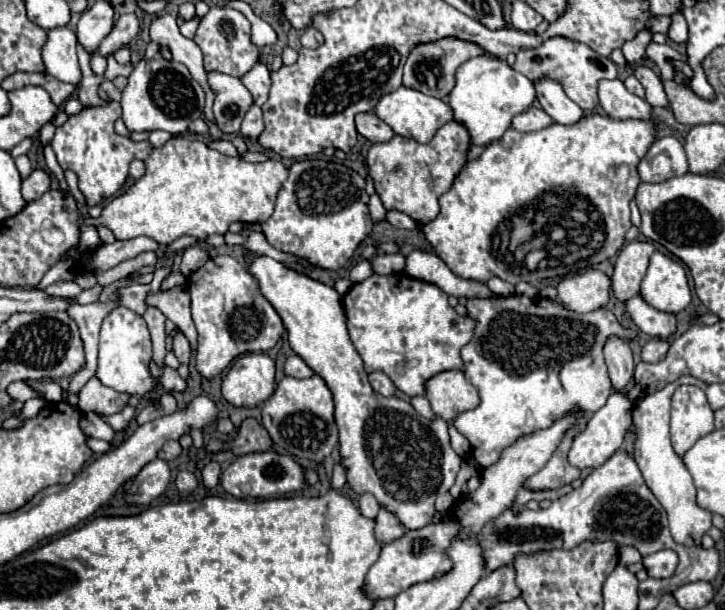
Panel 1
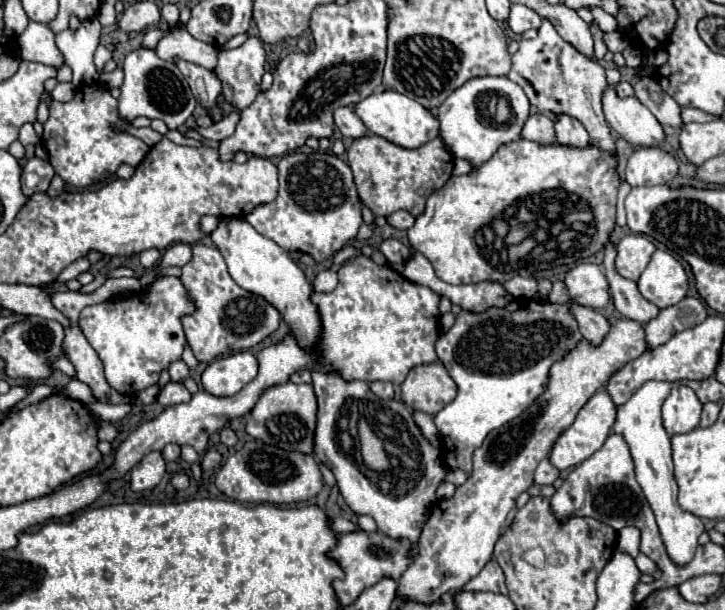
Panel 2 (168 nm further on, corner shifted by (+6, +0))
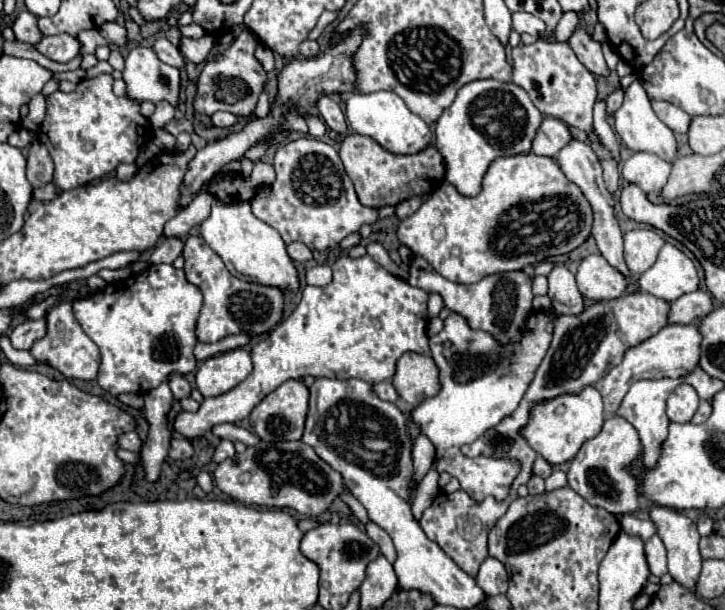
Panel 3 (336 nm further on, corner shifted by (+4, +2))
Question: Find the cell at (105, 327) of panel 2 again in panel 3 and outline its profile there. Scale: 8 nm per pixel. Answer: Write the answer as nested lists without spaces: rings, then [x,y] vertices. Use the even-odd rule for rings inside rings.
[[[152,264],[144,272],[134,274],[122,282],[108,284],[106,288],[72,302],[74,316],[82,330],[96,342],[102,354],[100,370],[96,382],[110,394],[118,396],[124,392],[148,392],[162,382],[168,382],[172,374],[188,374],[196,368],[196,358],[192,354],[196,338],[196,320],[202,308],[202,292],[198,286],[186,280],[184,270],[172,264]]]

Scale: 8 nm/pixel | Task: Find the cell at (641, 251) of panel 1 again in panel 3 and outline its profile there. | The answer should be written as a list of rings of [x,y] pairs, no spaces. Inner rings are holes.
[[[630,230],[624,234],[624,260],[632,274],[642,274],[654,266],[664,238],[654,230]]]

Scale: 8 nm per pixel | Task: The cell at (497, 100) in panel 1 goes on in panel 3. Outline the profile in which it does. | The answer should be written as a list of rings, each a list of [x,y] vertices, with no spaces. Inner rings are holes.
[[[474,80],[468,82],[466,86],[462,86],[458,90],[458,96],[454,100],[454,104],[450,108],[446,108],[442,112],[442,116],[436,122],[436,148],[440,152],[440,156],[444,158],[444,166],[446,166],[446,176],[444,182],[452,184],[458,194],[462,196],[476,196],[482,190],[482,178],[488,170],[488,166],[492,164],[492,160],[500,158],[500,156],[516,156],[516,154],[526,154],[532,150],[532,140],[536,136],[536,130],[540,128],[544,116],[540,114],[540,110],[530,102],[528,94],[524,88],[512,84],[512,82],[500,82],[500,80]],[[492,122],[500,122],[500,130],[496,140],[488,134],[488,124]]]

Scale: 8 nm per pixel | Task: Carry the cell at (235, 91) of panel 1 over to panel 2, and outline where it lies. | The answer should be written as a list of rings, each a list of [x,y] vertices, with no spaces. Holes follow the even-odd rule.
[[[178,60],[176,66],[184,74],[184,78],[190,84],[190,90],[198,98],[200,106],[210,112],[210,118],[214,122],[220,122],[224,118],[222,108],[220,108],[220,98],[222,98],[222,82],[216,78],[216,74],[208,68],[196,66],[192,62]]]

